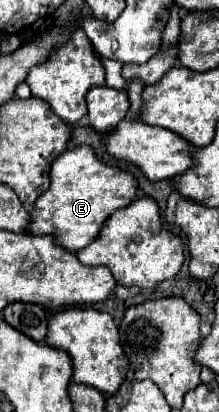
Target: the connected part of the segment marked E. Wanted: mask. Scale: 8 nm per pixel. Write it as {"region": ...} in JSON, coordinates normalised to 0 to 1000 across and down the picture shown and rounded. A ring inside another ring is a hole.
{"region":[[[411,352],[329,357],[283,371],[228,410],[237,449],[210,468],[164,483],[164,502],[137,517],[137,566],[247,570],[311,609],[365,609],[457,570],[502,522],[539,507],[584,502],[621,468],[630,439],[603,420],[457,391]]]}

